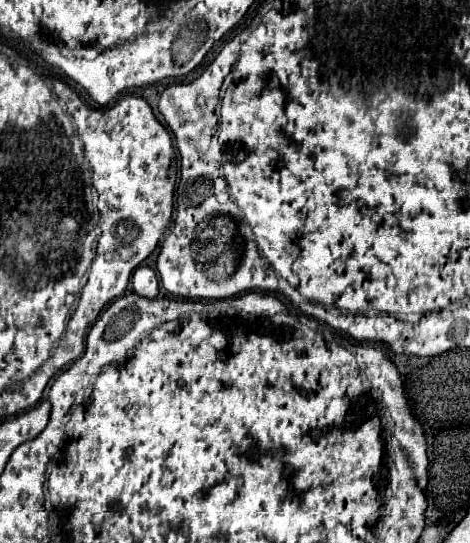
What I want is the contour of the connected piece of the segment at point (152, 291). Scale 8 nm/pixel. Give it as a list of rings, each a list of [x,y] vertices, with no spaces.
[[[141,265],[135,269],[133,273],[133,289],[137,295],[143,295],[143,297],[157,297],[159,293],[159,279],[155,275],[153,269]]]

